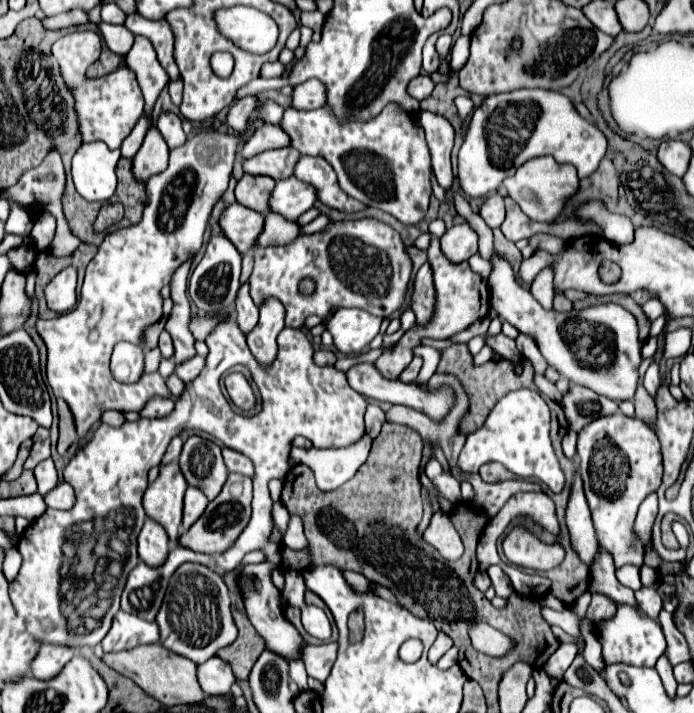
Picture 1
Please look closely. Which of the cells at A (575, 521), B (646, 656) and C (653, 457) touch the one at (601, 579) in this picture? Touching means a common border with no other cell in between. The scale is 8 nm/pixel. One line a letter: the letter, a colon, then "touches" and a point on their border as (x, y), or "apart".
A: touches (594, 557)
B: touches (625, 603)
C: touches (610, 554)

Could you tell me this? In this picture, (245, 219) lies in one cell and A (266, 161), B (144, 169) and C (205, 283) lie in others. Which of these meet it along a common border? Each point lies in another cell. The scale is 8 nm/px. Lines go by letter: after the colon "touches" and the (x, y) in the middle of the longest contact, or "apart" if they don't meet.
A: apart
B: apart
C: touches (232, 243)

